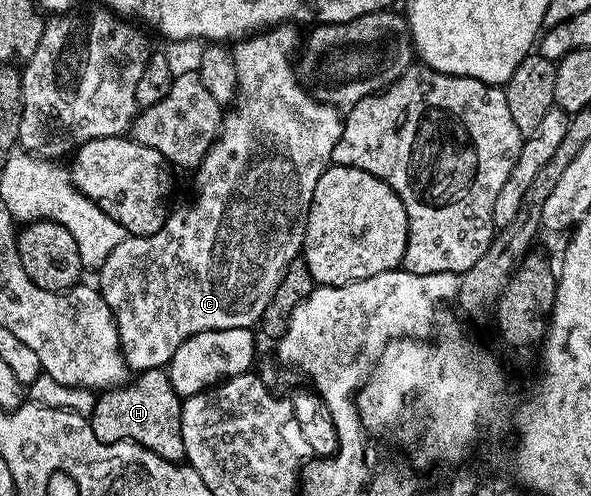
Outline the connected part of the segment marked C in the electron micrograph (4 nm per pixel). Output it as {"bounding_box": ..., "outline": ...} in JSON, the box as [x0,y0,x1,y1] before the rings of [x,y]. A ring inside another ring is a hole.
{"bounding_box":[97,24,343,372],"outline":[[[276,24],[234,43],[231,55],[233,64],[237,68],[239,81],[238,101],[234,103],[235,110],[228,109],[224,113],[223,125],[219,127],[218,138],[203,157],[203,163],[194,171],[195,199],[188,206],[181,207],[180,210],[172,209],[163,227],[153,236],[124,237],[123,242],[117,244],[113,252],[109,252],[105,264],[97,271],[97,277],[99,277],[97,289],[103,295],[105,304],[109,304],[113,312],[115,324],[119,329],[119,348],[123,352],[123,359],[132,371],[142,372],[166,367],[170,363],[173,352],[177,352],[177,348],[181,348],[181,344],[189,340],[189,336],[197,336],[197,332],[254,327],[265,312],[265,304],[269,304],[273,292],[277,292],[277,284],[281,284],[281,276],[285,276],[285,268],[289,268],[293,259],[300,257],[309,208],[313,200],[313,188],[317,188],[317,180],[321,180],[327,167],[332,165],[333,148],[343,131],[343,118],[336,107],[328,106],[326,102],[321,102],[308,93],[304,83],[297,77],[297,66],[293,61],[293,55],[300,49],[301,34],[299,38],[295,29],[296,27],[291,24]]]}

